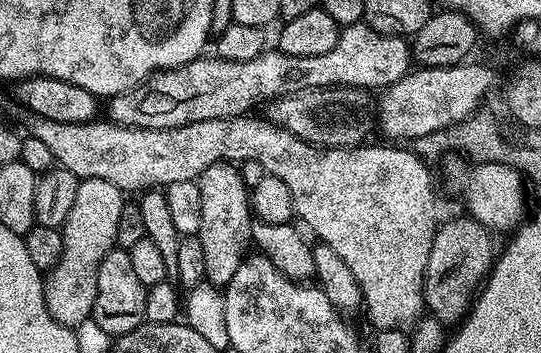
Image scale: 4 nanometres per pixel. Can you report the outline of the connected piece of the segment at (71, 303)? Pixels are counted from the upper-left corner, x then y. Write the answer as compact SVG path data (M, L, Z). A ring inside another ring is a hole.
M89 178L79 181L77 198L69 210L69 218L65 218L63 227L63 249L61 262L49 273L46 273L43 293L45 306L49 306L49 314L57 318L65 327L78 329L78 324L88 323L91 320L93 302L97 302L97 270L112 248L116 247L117 222L121 222L121 210L125 203L125 193L122 188L113 186L113 182L105 182L105 178Z

